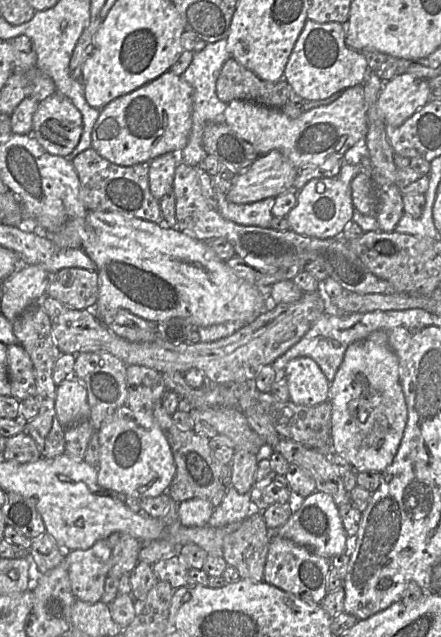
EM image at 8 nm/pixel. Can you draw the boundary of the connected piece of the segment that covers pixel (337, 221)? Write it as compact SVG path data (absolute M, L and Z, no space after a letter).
M341 162L340 171L336 176L310 180L297 192L297 204L286 216L290 229L300 235L318 239L341 238L345 226L352 221L355 211L351 196L351 182L363 171L361 164Z

